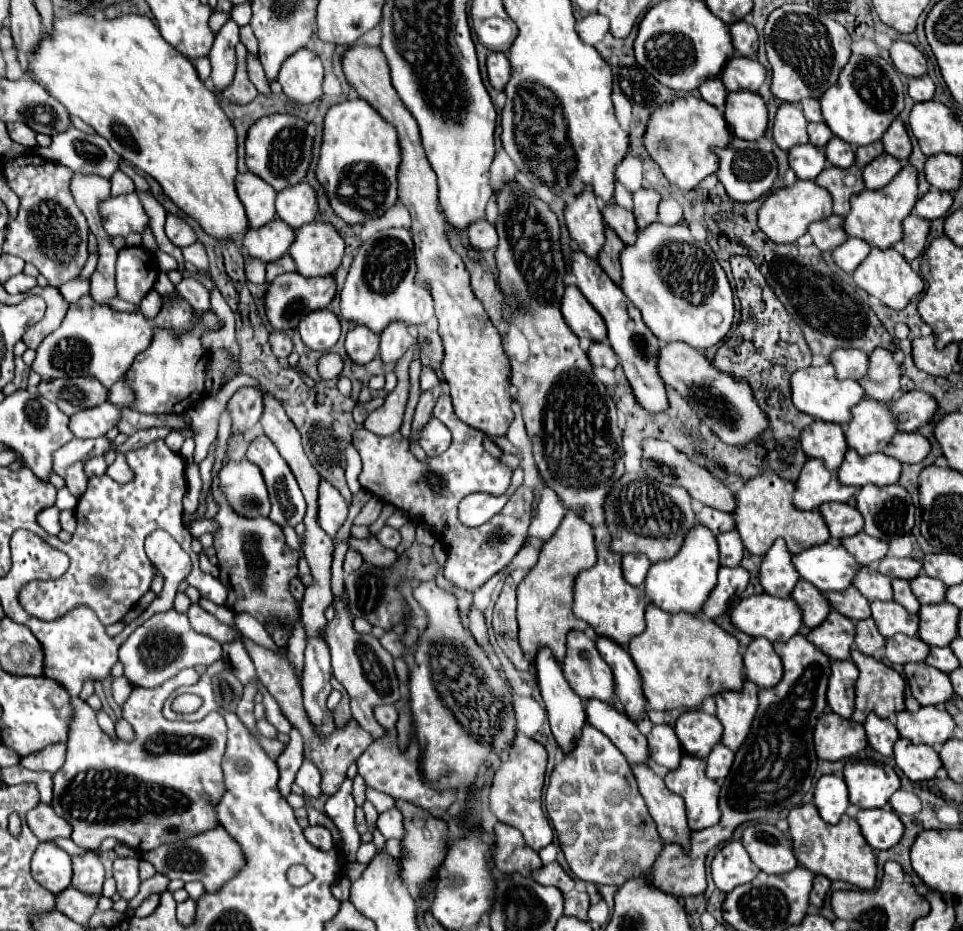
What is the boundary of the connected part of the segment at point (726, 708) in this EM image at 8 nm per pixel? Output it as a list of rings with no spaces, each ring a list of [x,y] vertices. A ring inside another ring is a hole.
[[[746,680],[742,692],[720,692],[716,696],[716,706],[718,720],[724,726],[722,744],[736,752],[750,732],[758,708],[758,686]]]

